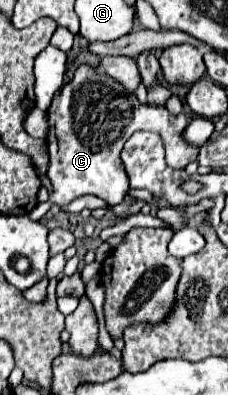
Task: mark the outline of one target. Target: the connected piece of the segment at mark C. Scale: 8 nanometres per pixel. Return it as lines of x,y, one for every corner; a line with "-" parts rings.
87,65
77,67
75,77
67,85
63,85
61,91
53,97
53,103
51,103
51,107
47,111
47,117
49,117
49,125
51,125
49,135
47,135
47,147
49,147
49,157
51,157
51,165
49,165
47,175
49,175
49,179
53,183
53,195
51,195
51,199
48,201
38,203
35,209
29,213
29,216
34,221
39,221
53,204
67,205
73,199
77,199
81,195
87,195
87,193
105,199
111,207
121,203
127,197
127,193
129,193
129,177
125,177
125,173
123,173
123,163
121,163
119,153
123,149
123,143
137,129
147,129
147,131
153,131
153,133
161,135
163,145
165,145
167,163
173,169
185,169
185,165
195,161
197,153
199,153
195,147
187,145
181,139
181,131
189,123
185,113
175,117
165,107
143,105
143,103
137,101
137,97
131,91
123,89
123,85
115,83
111,77
101,75
99,71
95,71
93,67
87,67

